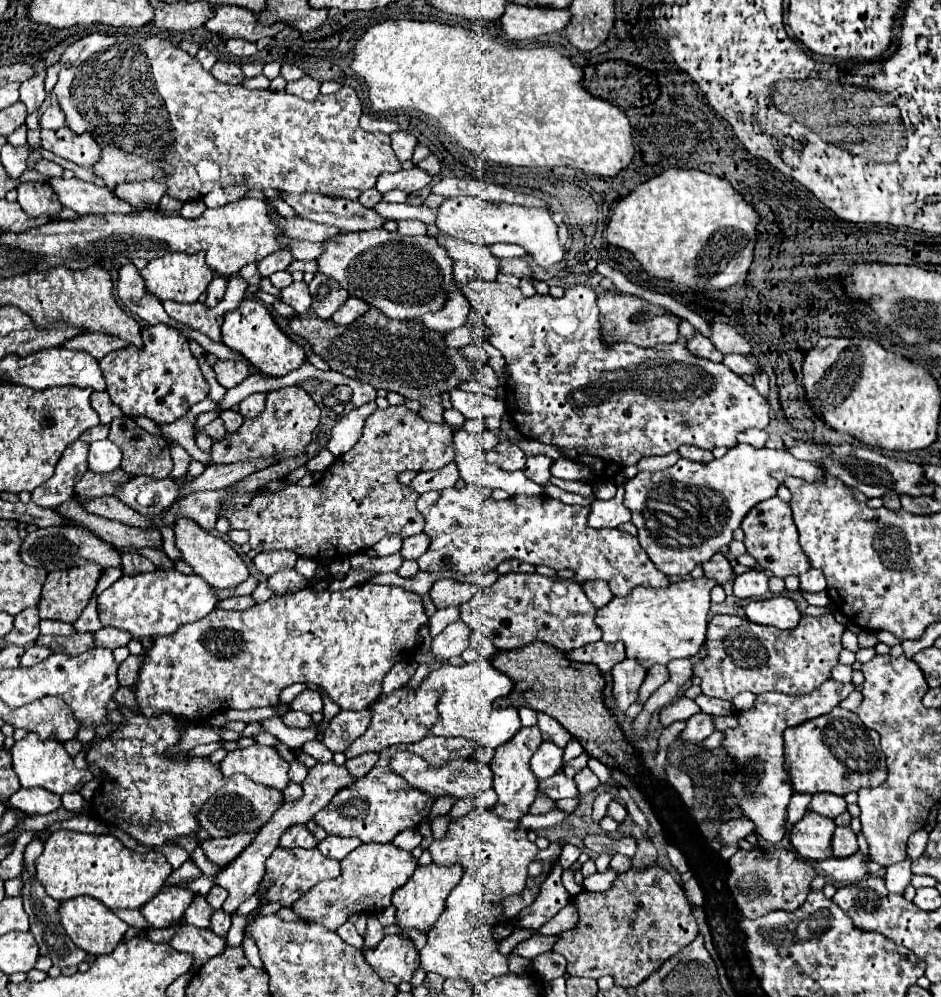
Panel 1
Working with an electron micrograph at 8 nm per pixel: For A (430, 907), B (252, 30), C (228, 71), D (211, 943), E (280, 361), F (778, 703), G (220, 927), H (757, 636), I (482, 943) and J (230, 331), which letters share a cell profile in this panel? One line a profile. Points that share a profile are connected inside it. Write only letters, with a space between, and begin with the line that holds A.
A
B
C
D
E J
F
G
H
I

